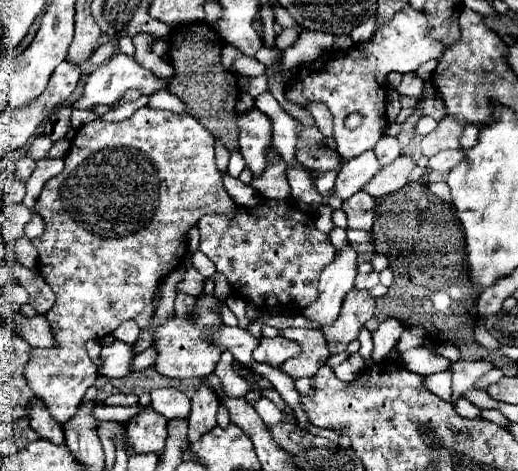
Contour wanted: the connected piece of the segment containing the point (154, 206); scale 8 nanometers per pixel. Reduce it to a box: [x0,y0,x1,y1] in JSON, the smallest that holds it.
[23,107,235,423]

